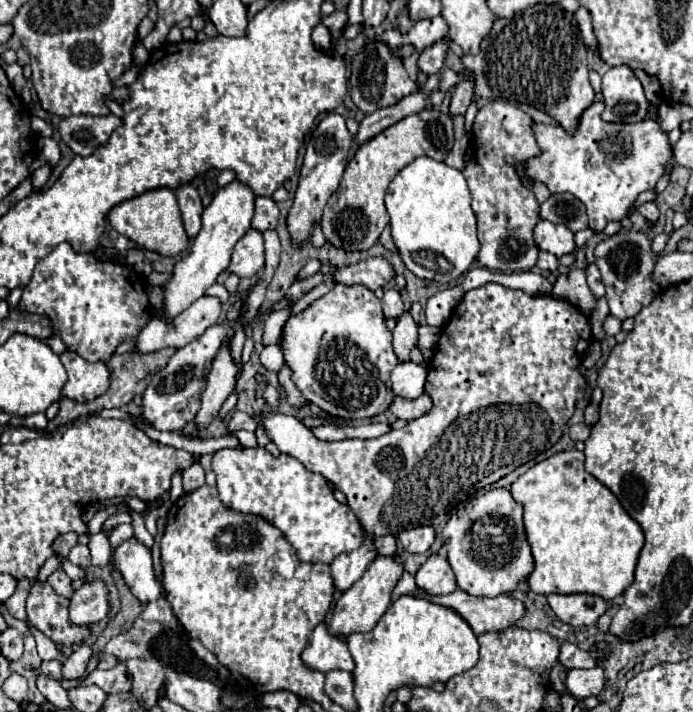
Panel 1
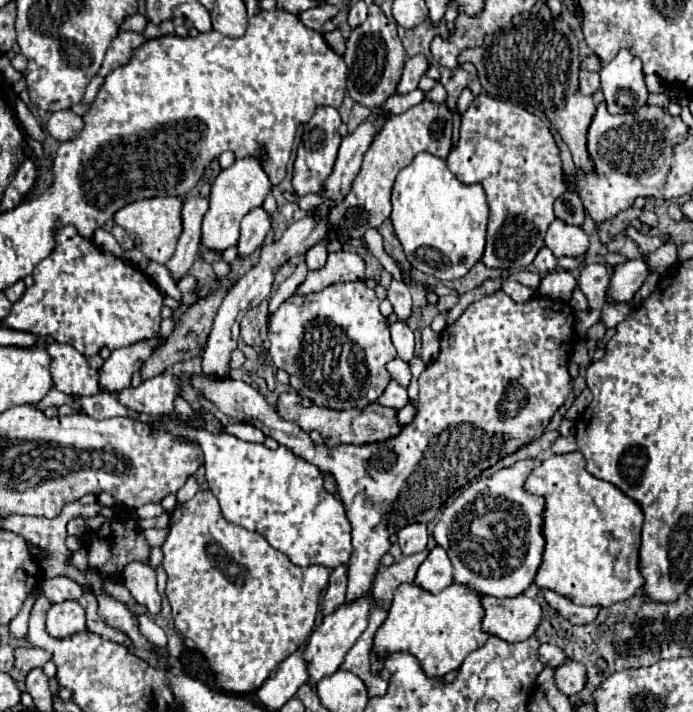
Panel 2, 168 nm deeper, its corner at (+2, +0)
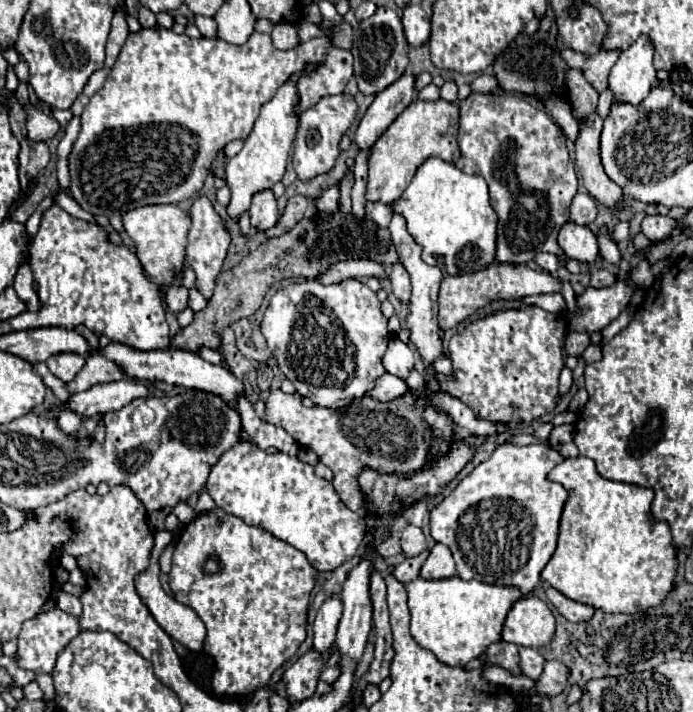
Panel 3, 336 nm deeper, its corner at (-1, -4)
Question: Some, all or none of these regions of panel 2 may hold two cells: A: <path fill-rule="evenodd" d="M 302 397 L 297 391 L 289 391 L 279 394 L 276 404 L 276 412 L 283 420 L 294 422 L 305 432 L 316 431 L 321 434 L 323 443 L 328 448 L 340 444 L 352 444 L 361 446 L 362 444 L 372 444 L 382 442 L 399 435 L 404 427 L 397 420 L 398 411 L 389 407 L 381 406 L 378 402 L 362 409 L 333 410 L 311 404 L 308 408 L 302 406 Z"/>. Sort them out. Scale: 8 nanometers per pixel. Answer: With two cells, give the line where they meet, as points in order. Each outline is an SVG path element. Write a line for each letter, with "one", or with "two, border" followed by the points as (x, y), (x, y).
A: one

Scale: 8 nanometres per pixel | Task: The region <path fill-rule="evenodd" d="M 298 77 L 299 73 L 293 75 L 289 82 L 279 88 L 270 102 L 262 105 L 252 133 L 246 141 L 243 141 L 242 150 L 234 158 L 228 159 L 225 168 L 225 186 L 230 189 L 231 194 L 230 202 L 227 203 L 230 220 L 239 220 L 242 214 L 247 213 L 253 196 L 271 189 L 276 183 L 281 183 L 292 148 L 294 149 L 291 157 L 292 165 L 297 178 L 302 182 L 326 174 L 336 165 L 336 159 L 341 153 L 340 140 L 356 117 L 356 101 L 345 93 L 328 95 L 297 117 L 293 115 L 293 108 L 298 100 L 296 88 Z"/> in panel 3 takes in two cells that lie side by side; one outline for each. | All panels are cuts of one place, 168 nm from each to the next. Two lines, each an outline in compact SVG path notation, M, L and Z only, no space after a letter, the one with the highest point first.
M299 73L293 75L289 82L279 88L270 102L262 105L252 133L246 141L243 141L242 150L234 158L228 159L225 168L225 186L230 189L231 194L230 202L227 203L230 220L239 220L242 214L249 210L253 196L271 189L282 181L299 122L299 117L293 115L293 108L298 100L296 88L298 77Z
M342 93L321 98L314 107L300 115L297 134L293 140L294 154L291 157L298 179L308 182L332 171L341 153L340 140L354 122L356 113L357 104L354 98Z

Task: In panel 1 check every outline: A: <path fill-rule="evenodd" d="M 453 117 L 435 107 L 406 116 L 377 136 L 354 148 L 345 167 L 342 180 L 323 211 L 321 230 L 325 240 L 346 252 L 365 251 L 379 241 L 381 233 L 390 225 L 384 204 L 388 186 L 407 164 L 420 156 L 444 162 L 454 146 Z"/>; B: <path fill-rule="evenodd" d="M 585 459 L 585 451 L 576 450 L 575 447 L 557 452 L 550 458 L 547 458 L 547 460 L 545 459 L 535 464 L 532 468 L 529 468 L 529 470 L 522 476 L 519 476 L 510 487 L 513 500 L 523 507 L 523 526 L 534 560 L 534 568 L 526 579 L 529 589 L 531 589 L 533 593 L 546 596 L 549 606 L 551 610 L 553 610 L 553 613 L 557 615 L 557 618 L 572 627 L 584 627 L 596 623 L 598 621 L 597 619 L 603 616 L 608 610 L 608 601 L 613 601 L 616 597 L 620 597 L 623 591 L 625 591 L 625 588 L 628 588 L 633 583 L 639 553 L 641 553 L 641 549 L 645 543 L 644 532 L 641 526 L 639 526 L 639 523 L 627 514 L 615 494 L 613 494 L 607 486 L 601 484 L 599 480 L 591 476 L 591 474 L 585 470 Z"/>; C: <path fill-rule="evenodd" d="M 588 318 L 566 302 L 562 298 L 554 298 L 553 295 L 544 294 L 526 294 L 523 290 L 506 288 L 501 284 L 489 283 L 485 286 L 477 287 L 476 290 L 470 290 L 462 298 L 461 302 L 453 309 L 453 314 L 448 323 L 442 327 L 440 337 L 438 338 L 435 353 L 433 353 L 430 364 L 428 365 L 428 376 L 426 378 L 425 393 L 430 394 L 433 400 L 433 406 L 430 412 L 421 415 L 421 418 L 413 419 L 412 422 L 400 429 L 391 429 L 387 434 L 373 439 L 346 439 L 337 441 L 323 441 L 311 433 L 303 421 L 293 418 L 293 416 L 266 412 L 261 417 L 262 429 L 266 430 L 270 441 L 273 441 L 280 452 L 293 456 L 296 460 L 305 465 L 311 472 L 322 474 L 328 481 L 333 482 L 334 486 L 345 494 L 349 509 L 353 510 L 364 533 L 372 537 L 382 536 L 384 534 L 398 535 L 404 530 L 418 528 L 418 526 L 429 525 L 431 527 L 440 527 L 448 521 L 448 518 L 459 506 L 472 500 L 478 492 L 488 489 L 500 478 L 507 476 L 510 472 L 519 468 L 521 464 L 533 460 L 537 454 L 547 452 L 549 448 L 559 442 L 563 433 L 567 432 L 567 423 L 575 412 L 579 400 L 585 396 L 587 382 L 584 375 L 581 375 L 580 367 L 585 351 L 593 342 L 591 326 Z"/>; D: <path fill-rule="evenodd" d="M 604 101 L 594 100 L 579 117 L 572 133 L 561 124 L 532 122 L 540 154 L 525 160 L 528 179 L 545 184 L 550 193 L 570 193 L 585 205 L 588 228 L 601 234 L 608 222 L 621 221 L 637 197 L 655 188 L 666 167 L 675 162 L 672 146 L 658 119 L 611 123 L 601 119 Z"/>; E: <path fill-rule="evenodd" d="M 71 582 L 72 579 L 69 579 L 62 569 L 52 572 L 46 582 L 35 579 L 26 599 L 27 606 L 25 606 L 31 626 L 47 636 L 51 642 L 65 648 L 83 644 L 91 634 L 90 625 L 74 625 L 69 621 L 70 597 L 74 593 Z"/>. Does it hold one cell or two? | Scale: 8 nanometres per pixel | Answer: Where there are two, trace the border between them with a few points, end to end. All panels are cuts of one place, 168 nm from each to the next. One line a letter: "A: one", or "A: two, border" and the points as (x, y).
A: one
B: two, border (546, 596), (549, 593), (585, 592), (600, 595), (607, 601)
C: one
D: one
E: two, border (47, 581), (61, 596), (69, 598)

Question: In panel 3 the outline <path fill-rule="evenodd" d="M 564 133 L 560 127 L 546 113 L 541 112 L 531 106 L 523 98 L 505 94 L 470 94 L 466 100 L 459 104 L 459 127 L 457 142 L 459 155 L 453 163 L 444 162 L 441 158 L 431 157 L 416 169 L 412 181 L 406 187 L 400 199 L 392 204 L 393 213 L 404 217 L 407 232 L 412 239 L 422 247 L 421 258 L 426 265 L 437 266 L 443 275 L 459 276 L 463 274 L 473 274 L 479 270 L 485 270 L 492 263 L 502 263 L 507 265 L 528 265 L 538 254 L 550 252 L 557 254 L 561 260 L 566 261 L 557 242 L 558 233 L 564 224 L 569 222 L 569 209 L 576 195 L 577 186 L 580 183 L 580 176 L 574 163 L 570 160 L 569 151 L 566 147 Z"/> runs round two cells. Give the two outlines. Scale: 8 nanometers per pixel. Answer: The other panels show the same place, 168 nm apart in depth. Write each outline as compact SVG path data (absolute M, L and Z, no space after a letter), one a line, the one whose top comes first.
M470 94L466 100L460 102L459 104L459 127L457 142L459 147L459 155L455 161L453 161L454 166L458 170L469 175L482 176L486 183L488 183L489 197L491 206L494 209L496 215L498 215L497 223L497 237L496 237L496 255L495 263L502 263L507 265L528 265L528 262L533 261L538 254L542 252L550 252L552 254L557 254L561 257L561 260L566 261L567 257L563 254L560 245L557 242L558 233L564 224L569 222L569 209L576 195L577 186L580 183L580 176L578 176L578 170L574 163L570 160L568 155L569 151L566 147L566 142L564 138L564 133L560 127L549 117L546 113L541 112L531 106L523 98L513 95L505 94Z
M438 157L428 158L416 169L409 186L392 204L392 210L404 217L407 232L422 247L422 261L437 266L443 275L473 274L495 263L498 215L491 206L488 183L482 176L466 174Z

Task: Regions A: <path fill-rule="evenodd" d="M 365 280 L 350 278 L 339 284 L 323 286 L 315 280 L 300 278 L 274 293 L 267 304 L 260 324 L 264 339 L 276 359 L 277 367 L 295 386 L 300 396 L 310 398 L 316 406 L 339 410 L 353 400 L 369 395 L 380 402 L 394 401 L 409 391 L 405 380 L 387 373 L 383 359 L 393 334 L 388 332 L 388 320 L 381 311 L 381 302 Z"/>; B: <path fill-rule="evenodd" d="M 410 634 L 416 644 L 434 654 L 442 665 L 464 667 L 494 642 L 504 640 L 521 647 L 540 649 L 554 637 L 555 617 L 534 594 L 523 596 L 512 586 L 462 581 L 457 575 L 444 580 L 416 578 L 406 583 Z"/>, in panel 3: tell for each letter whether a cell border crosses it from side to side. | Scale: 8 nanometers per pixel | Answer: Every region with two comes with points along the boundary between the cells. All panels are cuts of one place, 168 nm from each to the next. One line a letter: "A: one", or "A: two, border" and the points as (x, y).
A: two, border (387, 373), (384, 373), (376, 381), (369, 394)
B: two, border (523, 596), (509, 608), (503, 620), (500, 632), (501, 638)

